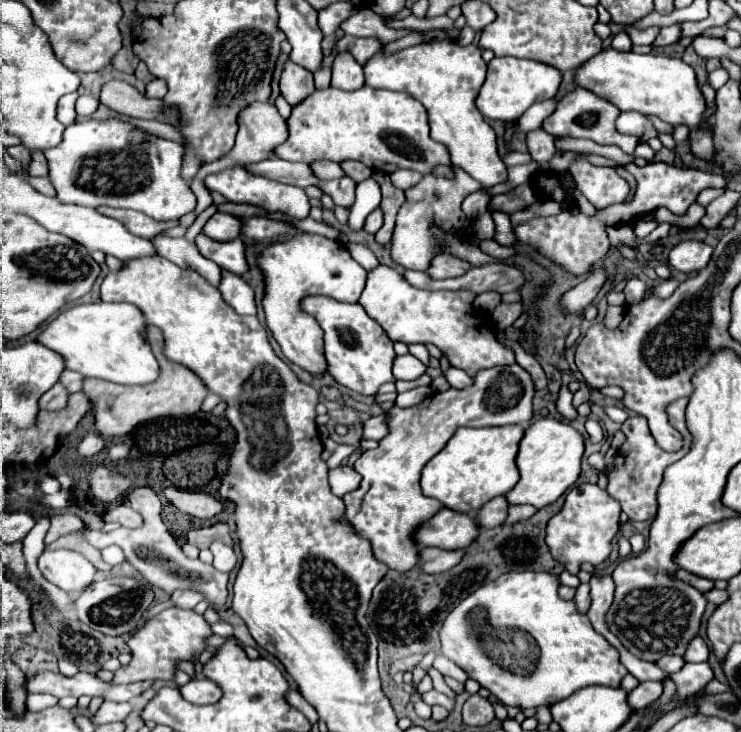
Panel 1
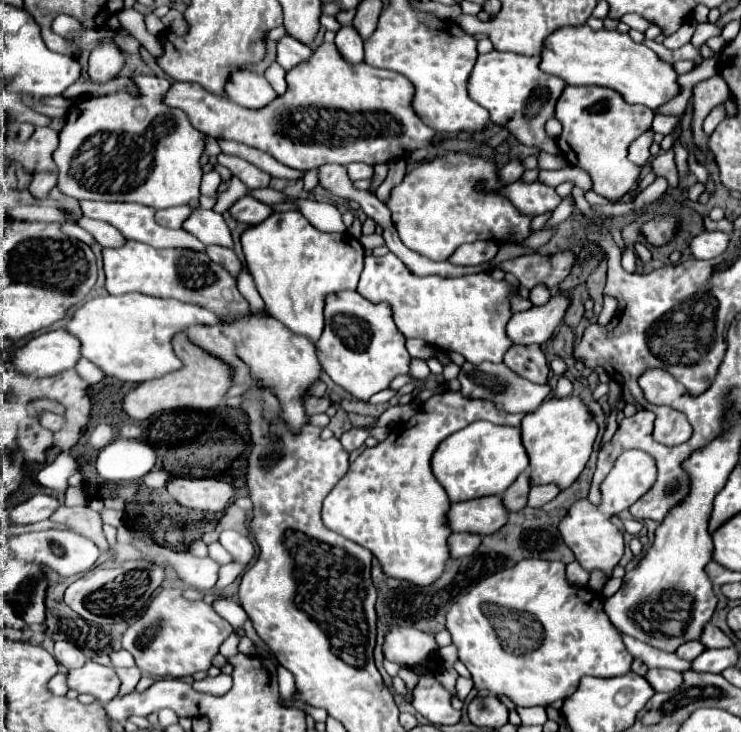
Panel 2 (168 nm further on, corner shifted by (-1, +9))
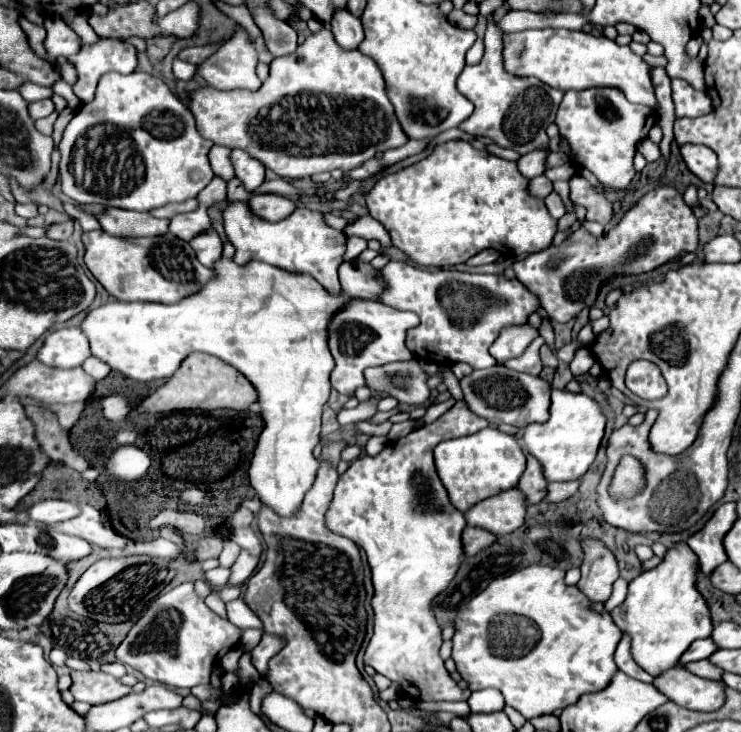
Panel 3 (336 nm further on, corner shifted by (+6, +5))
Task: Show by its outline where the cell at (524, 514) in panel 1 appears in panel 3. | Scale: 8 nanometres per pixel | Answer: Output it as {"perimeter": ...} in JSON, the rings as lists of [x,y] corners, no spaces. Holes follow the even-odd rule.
{"perimeter":[[[574,480],[574,482],[552,482],[546,488],[546,498],[544,500],[546,502],[562,502],[562,500],[570,498],[576,492],[578,484],[580,484],[580,480]]]}

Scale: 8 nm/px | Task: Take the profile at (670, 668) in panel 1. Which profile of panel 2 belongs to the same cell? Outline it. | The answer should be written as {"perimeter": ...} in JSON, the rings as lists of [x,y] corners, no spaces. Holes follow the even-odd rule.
{"perimeter":[[[691,640],[691,642],[685,642],[683,646],[679,646],[679,650],[677,650],[677,654],[681,656],[681,658],[685,658],[685,660],[695,660],[701,652],[705,650],[705,646],[699,642],[699,640]]]}

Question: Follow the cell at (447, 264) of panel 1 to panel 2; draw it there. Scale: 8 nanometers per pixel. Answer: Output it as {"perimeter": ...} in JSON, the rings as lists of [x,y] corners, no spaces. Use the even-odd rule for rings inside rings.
{"perimeter":[[[471,242],[463,244],[455,250],[455,254],[449,258],[451,264],[461,264],[461,266],[479,266],[487,260],[491,260],[499,250],[497,242]]]}

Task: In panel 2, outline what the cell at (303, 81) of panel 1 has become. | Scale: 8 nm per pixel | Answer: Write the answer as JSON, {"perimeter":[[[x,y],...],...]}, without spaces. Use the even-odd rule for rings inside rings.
{"perimeter":[[[285,34],[279,42],[277,42],[277,62],[285,68],[291,70],[293,66],[297,66],[299,62],[307,60],[311,56],[311,48],[295,38],[291,38],[289,34]]]}

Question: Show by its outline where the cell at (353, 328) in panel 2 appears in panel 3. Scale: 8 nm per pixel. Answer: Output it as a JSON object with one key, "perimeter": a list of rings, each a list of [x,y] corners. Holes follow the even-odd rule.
{"perimeter":[[[362,298],[348,300],[328,322],[328,348],[336,360],[336,368],[332,370],[332,388],[352,398],[360,386],[368,386],[364,376],[366,368],[408,360],[404,338],[406,330],[416,324],[418,318],[412,312],[402,312],[386,304],[368,302]]]}

